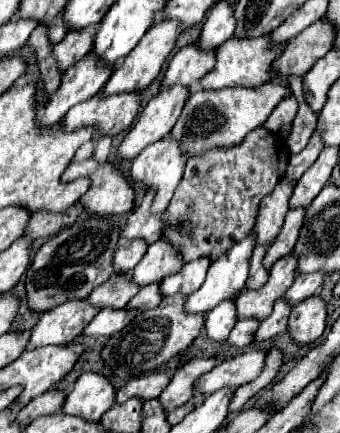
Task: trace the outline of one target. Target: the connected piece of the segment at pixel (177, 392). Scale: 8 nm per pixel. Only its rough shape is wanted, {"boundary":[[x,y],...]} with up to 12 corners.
{"boundary":[[214,358],[178,368],[160,394],[164,412],[192,398],[194,382],[214,368]]}

